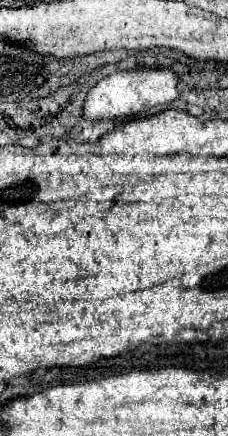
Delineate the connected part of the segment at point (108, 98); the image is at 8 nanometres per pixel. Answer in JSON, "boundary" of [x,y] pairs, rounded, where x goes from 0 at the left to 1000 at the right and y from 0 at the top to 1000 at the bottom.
{"boundary":[[[640,154],[588,163],[509,163],[447,186],[430,186],[368,232],[368,268],[377,273],[544,273],[605,268],[658,255],[684,241],[772,232],[789,222],[781,204],[789,177],[728,154]]]}

